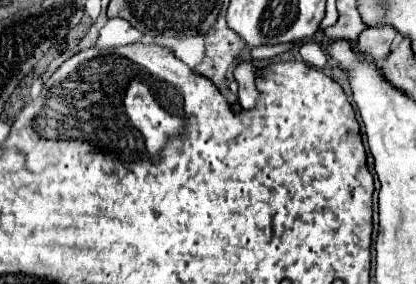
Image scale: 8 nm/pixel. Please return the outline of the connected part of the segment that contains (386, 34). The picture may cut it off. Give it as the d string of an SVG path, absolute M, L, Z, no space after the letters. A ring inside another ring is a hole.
M381 26L381 28L365 28L359 34L357 40L357 52L373 58L373 60L385 60L389 54L389 44L393 42L393 38L397 36L395 28L391 26Z

